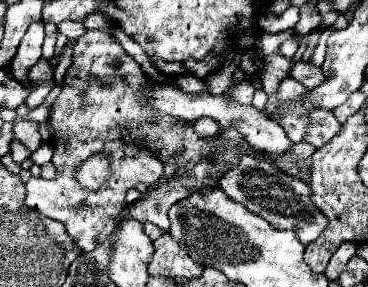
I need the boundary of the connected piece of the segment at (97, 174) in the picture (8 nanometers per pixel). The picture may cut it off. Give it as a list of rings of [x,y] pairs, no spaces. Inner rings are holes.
[[[96,153],[88,157],[76,169],[76,179],[84,189],[100,189],[110,177],[110,157],[106,153]]]

